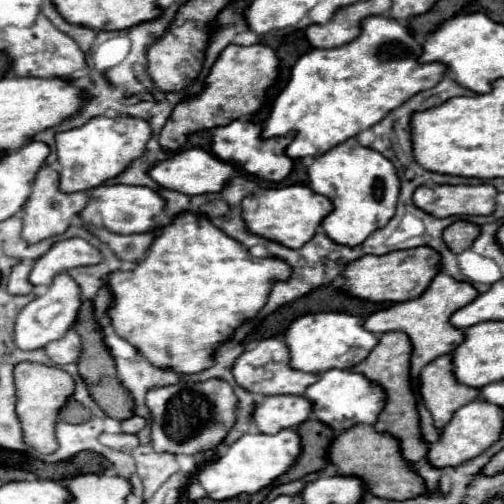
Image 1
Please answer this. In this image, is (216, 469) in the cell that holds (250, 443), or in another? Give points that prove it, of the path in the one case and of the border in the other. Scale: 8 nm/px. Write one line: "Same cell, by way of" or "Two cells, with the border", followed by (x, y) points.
Same cell, by way of (233, 454)

